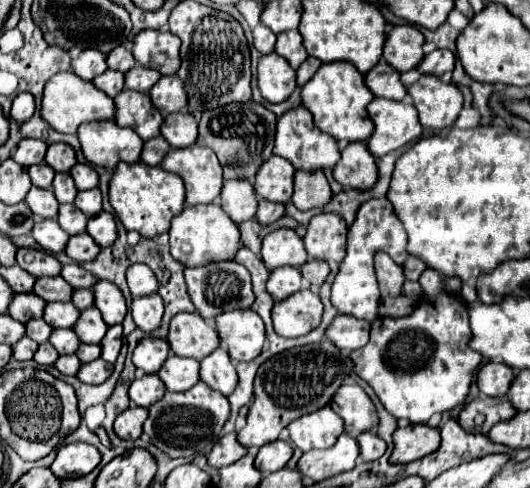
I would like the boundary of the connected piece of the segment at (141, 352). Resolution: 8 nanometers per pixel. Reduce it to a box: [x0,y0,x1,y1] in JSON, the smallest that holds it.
[133,338,169,374]

